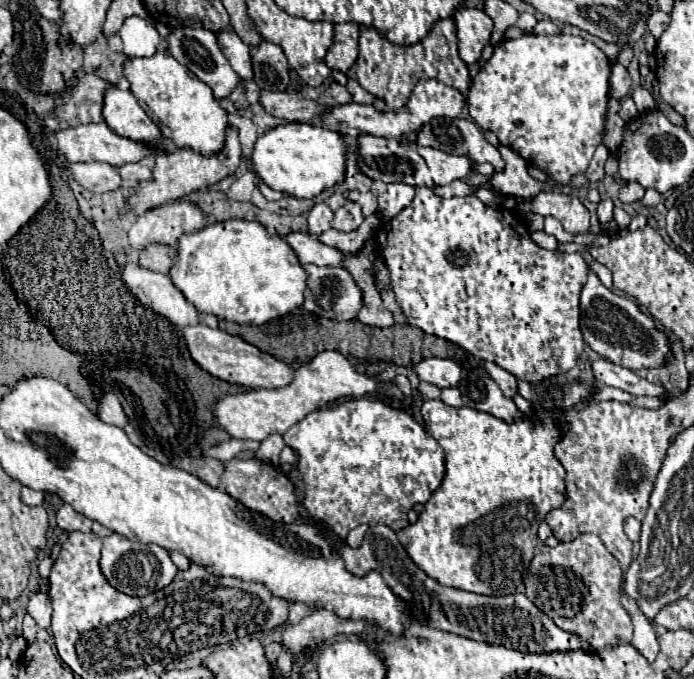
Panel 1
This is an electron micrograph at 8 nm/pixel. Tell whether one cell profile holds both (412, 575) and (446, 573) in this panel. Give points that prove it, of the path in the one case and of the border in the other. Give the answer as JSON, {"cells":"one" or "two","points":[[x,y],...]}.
{"cells":"two","points":[[396,531],[400,544],[406,549],[412,562],[430,578],[437,580],[442,586],[459,588],[466,592],[488,596],[509,596],[524,593]]}

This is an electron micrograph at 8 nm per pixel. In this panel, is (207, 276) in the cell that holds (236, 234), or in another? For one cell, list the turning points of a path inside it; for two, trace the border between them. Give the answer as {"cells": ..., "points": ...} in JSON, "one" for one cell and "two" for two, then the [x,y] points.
{"cells":"one","points":[[218,255]]}

